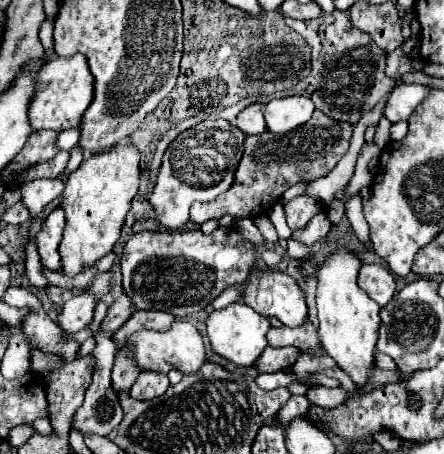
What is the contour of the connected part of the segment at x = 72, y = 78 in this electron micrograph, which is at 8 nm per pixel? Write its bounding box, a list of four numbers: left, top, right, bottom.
[28,55,94,131]

